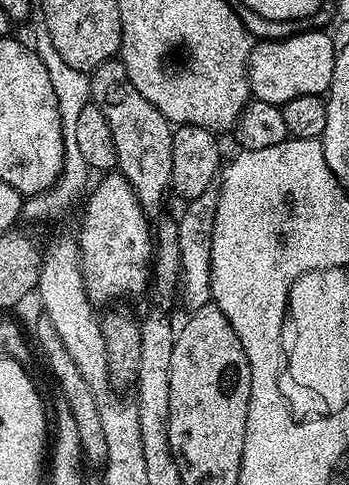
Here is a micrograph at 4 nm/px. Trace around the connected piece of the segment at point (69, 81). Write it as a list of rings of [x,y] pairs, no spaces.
[[[36,28],[35,41],[33,40],[33,48],[35,54],[41,59],[41,63],[45,63],[45,71],[49,73],[49,83],[53,85],[53,95],[56,96],[57,111],[61,115],[61,135],[63,136],[63,157],[62,165],[59,171],[59,177],[49,186],[43,193],[32,193],[23,202],[22,216],[28,217],[31,221],[51,221],[54,217],[59,217],[62,213],[67,213],[75,204],[78,206],[84,195],[88,192],[89,181],[87,185],[87,176],[89,170],[85,163],[85,158],[81,155],[81,150],[77,148],[77,115],[81,115],[81,111],[85,111],[85,107],[91,104],[91,78],[88,74],[83,73],[77,67],[69,67],[69,63],[65,63],[65,59],[61,59],[57,47],[53,47],[53,39],[49,39],[46,29]]]

